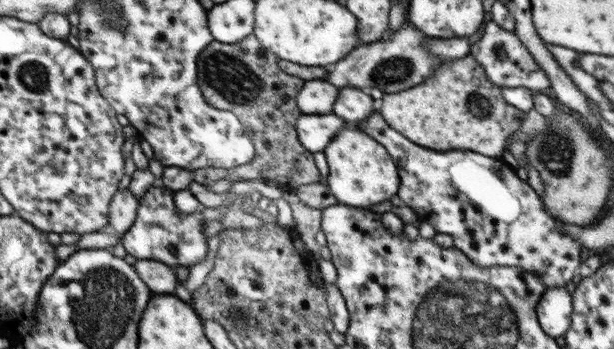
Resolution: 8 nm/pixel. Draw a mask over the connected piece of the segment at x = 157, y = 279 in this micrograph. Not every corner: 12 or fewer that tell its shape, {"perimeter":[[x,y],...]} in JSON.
{"perimeter":[[137,260],[142,281],[156,294],[175,293],[174,269],[155,260]]}

